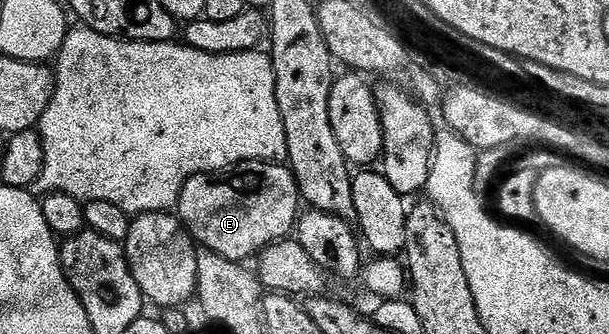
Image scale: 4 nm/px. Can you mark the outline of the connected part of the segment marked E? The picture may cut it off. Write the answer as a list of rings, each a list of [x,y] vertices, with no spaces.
[[[242,162],[226,172],[203,172],[191,176],[182,186],[178,219],[199,247],[214,250],[214,254],[222,254],[222,258],[248,262],[252,255],[253,259],[270,245],[289,239],[293,235],[301,211],[300,191],[295,178],[292,177],[291,168],[283,163]]]

